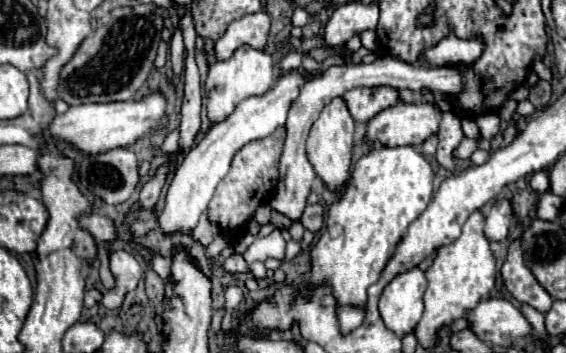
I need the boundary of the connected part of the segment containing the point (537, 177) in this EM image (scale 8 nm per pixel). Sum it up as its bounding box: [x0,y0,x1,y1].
[530,171,550,193]

